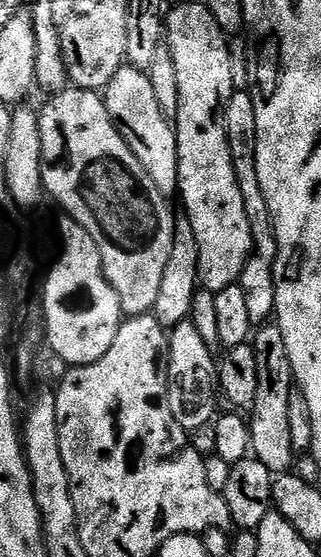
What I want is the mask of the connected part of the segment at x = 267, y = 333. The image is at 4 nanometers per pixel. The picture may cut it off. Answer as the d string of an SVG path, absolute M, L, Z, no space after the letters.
M265 324L255 331L250 342L254 348L254 356L258 356L258 393L254 396L254 404L250 411L248 431L252 437L251 453L266 468L270 468L273 476L289 473L293 469L292 461L296 458L296 450L292 447L292 390L294 394L294 379L290 352L286 352L286 340L282 336L279 324Z

